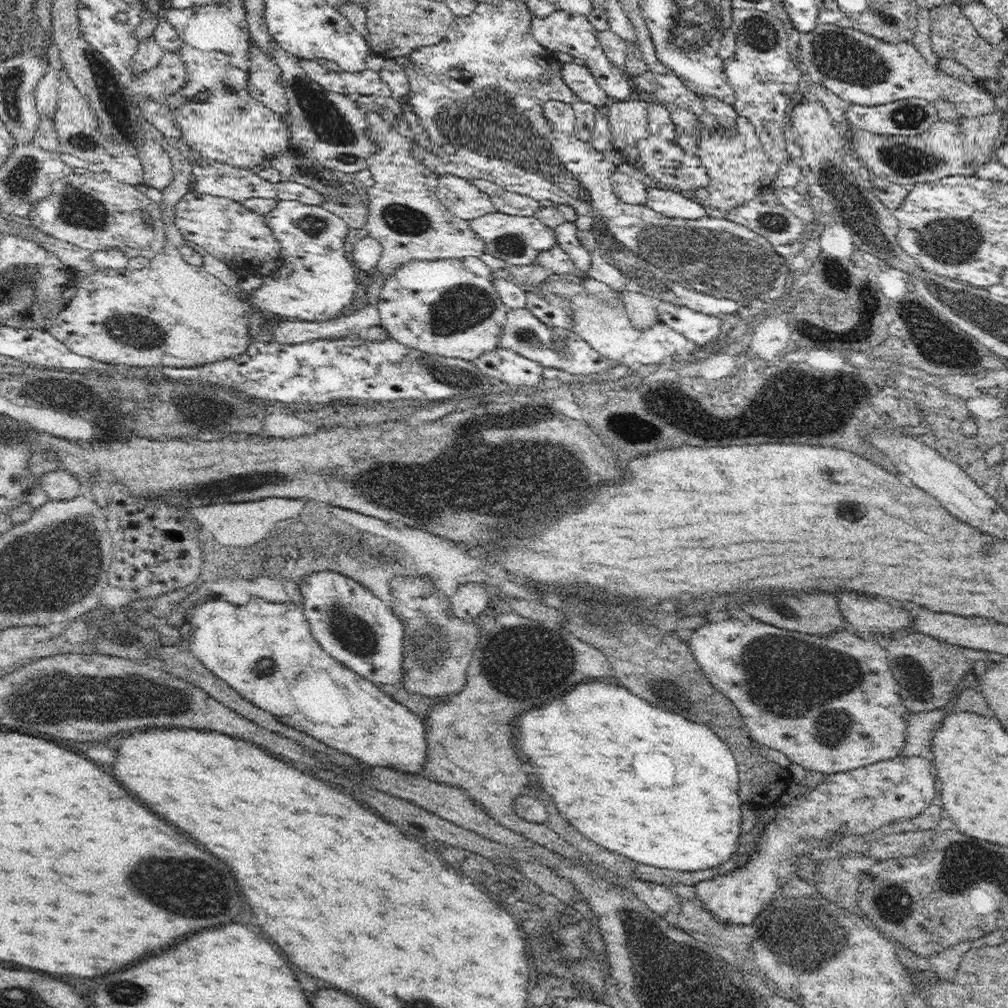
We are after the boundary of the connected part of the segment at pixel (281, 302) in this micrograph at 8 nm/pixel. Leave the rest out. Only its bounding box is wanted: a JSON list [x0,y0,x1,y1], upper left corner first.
[248,200,362,324]

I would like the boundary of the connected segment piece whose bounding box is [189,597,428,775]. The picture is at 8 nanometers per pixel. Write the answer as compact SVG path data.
M252 597L251 602L245 606L236 606L236 604L230 604L230 602L219 599L208 600L193 609L191 626L193 627L193 633L189 638L190 650L201 660L201 663L206 668L210 669L220 680L224 680L225 683L234 688L240 697L252 702L252 705L256 706L256 708L272 713L278 721L288 725L288 727L302 732L324 744L324 746L334 749L342 755L348 755L369 767L390 768L395 772L406 775L420 774L424 770L424 766L428 762L428 740L426 740L427 727L425 723L406 709L404 705L392 700L390 695L384 694L376 683L360 676L355 670L350 670L344 663L334 660L328 652L324 652L322 646L314 640L311 630L308 628L308 621L302 614L300 604L292 602L270 603L260 597Z

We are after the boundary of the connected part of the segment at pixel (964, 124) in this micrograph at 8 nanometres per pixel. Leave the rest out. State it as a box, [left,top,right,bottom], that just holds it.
[813,84,1000,190]

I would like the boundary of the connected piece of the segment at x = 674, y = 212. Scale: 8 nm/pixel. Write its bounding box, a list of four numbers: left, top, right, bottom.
[645,187,709,220]

